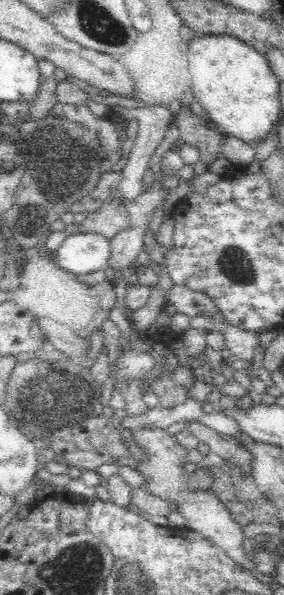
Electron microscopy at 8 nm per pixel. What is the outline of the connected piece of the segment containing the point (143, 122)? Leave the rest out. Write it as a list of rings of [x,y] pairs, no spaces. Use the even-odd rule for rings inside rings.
[[[168,105],[165,106],[152,106],[144,107],[144,109],[126,109],[126,107],[114,107],[109,106],[110,111],[118,111],[126,119],[138,122],[138,131],[137,137],[132,145],[130,153],[130,158],[126,161],[126,166],[122,169],[122,181],[117,187],[116,197],[120,197],[121,203],[124,200],[131,200],[135,197],[138,197],[143,192],[143,179],[146,171],[149,169],[149,162],[152,158],[152,154],[156,151],[156,147],[162,143],[164,139],[164,132],[169,128],[170,123],[172,123],[171,111],[169,110]],[[138,119],[138,120],[137,120]]]

